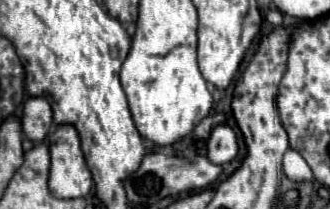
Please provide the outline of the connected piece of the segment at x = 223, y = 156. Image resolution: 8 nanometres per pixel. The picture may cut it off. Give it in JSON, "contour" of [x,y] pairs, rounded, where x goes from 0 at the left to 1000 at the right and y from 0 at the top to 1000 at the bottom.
{"contour":[[[661,593],[655,612],[642,612],[636,660],[624,670],[624,756],[642,785],[685,785],[709,766],[715,737],[721,737],[721,679],[709,622],[685,593]]]}

